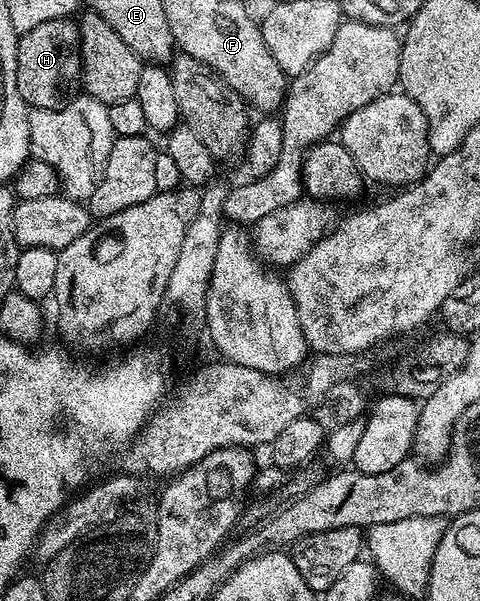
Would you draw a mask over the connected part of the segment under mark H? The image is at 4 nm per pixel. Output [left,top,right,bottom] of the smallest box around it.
[16,18,81,108]

